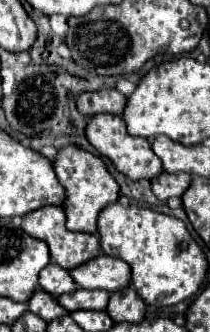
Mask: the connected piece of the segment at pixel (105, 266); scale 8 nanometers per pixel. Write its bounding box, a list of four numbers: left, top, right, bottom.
[69,253,131,291]

